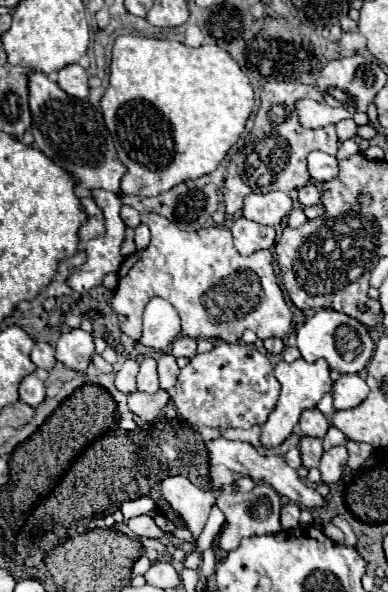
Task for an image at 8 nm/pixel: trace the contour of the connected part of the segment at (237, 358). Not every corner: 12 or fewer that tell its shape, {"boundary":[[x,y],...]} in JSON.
{"boundary":[[244,342],[196,354],[170,396],[190,426],[264,424],[280,384]]}

